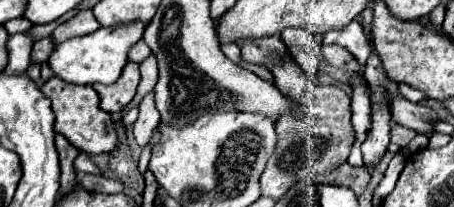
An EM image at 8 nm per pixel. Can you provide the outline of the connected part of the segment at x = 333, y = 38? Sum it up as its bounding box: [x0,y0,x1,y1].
[323,21,371,65]

